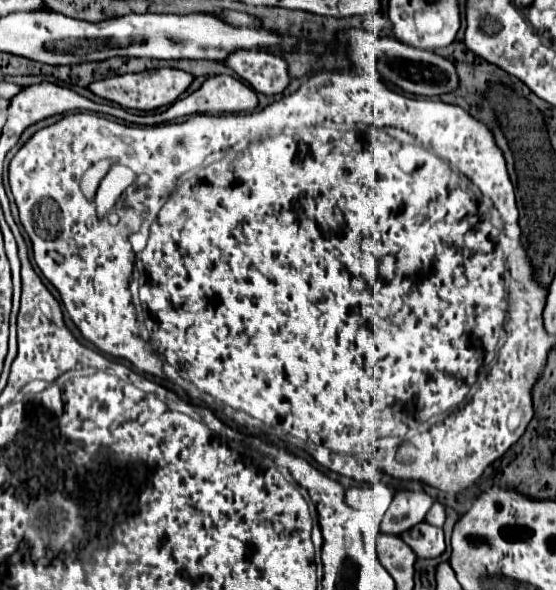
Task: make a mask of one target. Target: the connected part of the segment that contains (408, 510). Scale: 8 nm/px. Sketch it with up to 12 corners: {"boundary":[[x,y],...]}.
{"boundary":[[397,491],[381,533],[401,535],[423,521],[433,497]]}

